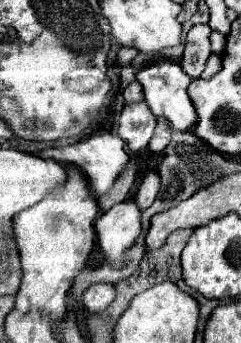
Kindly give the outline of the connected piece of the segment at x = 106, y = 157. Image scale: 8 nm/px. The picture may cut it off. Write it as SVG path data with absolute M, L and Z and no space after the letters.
M104 132L104 134L98 134L98 136L92 136L88 140L80 140L76 144L70 144L70 146L62 146L62 148L44 148L38 152L38 156L42 158L52 158L56 162L62 162L62 164L72 164L76 168L80 168L86 178L88 178L88 184L90 184L90 190L92 194L98 198L102 194L106 194L106 190L112 188L114 180L118 178L118 174L122 172L122 168L126 166L128 162L128 154L124 152L124 142L122 138L118 138L116 134L110 134L110 132Z

